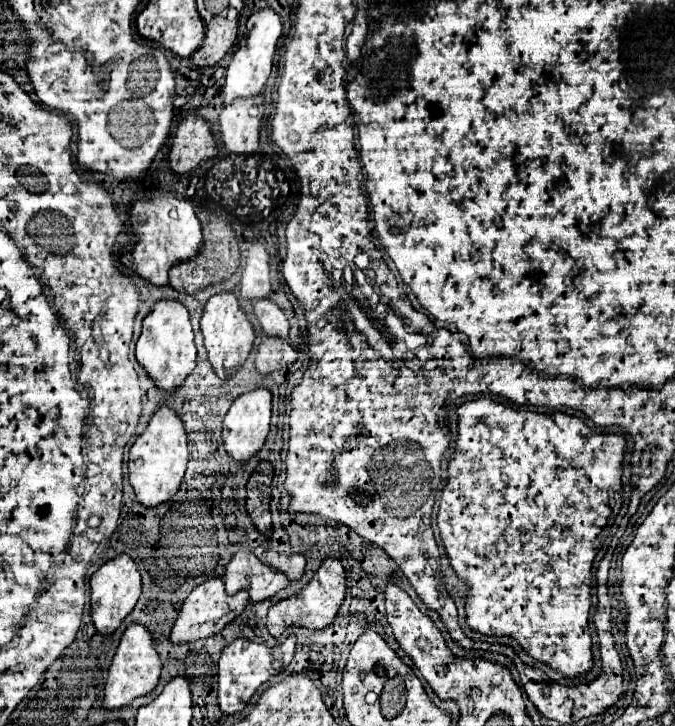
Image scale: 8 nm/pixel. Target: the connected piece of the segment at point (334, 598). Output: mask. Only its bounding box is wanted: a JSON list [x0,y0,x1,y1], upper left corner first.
[267,558,345,638]

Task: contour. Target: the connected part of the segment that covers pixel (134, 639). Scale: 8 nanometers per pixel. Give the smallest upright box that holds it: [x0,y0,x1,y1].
[103,622,161,710]

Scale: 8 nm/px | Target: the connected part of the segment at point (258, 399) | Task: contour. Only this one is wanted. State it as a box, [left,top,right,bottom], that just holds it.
[223,388,271,462]

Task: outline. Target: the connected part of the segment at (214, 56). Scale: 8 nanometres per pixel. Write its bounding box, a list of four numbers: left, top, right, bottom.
[191,6,239,66]

